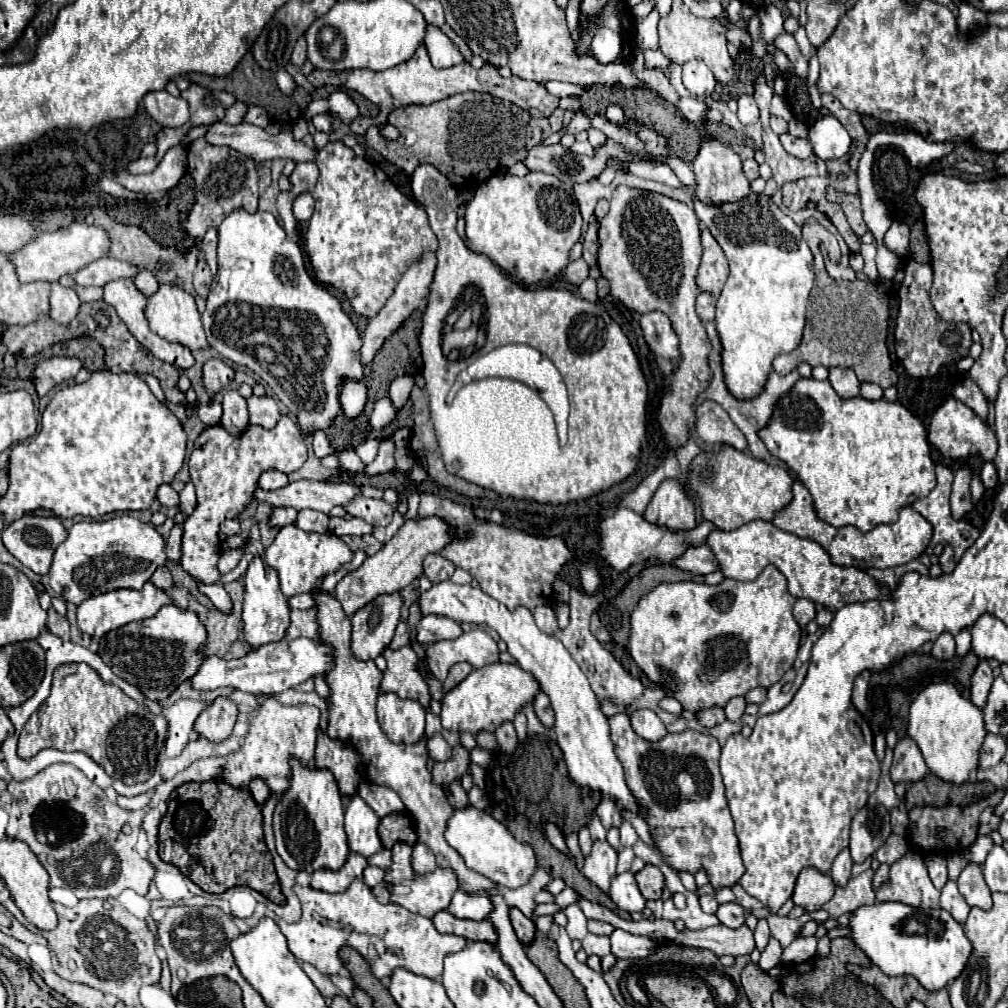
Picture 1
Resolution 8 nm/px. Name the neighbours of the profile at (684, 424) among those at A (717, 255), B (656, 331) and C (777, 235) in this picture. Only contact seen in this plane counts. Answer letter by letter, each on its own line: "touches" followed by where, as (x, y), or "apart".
A: touches (701, 259)
B: touches (671, 327)
C: touches (696, 215)

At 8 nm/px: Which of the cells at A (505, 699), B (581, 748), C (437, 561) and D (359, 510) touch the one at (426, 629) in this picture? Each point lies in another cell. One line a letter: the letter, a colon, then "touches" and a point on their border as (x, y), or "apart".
A: apart
B: touches (442, 615)
C: apart
D: apart

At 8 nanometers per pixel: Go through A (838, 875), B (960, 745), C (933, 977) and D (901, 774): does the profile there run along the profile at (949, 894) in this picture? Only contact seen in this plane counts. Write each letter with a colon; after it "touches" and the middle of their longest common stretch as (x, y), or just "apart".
A: apart
B: apart
C: touches (951, 915)
D: apart

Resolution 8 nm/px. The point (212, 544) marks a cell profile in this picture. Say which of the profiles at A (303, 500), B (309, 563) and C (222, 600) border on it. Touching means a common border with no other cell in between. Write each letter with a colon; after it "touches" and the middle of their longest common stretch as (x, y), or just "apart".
A: touches (253, 490)
B: apart
C: touches (207, 583)

